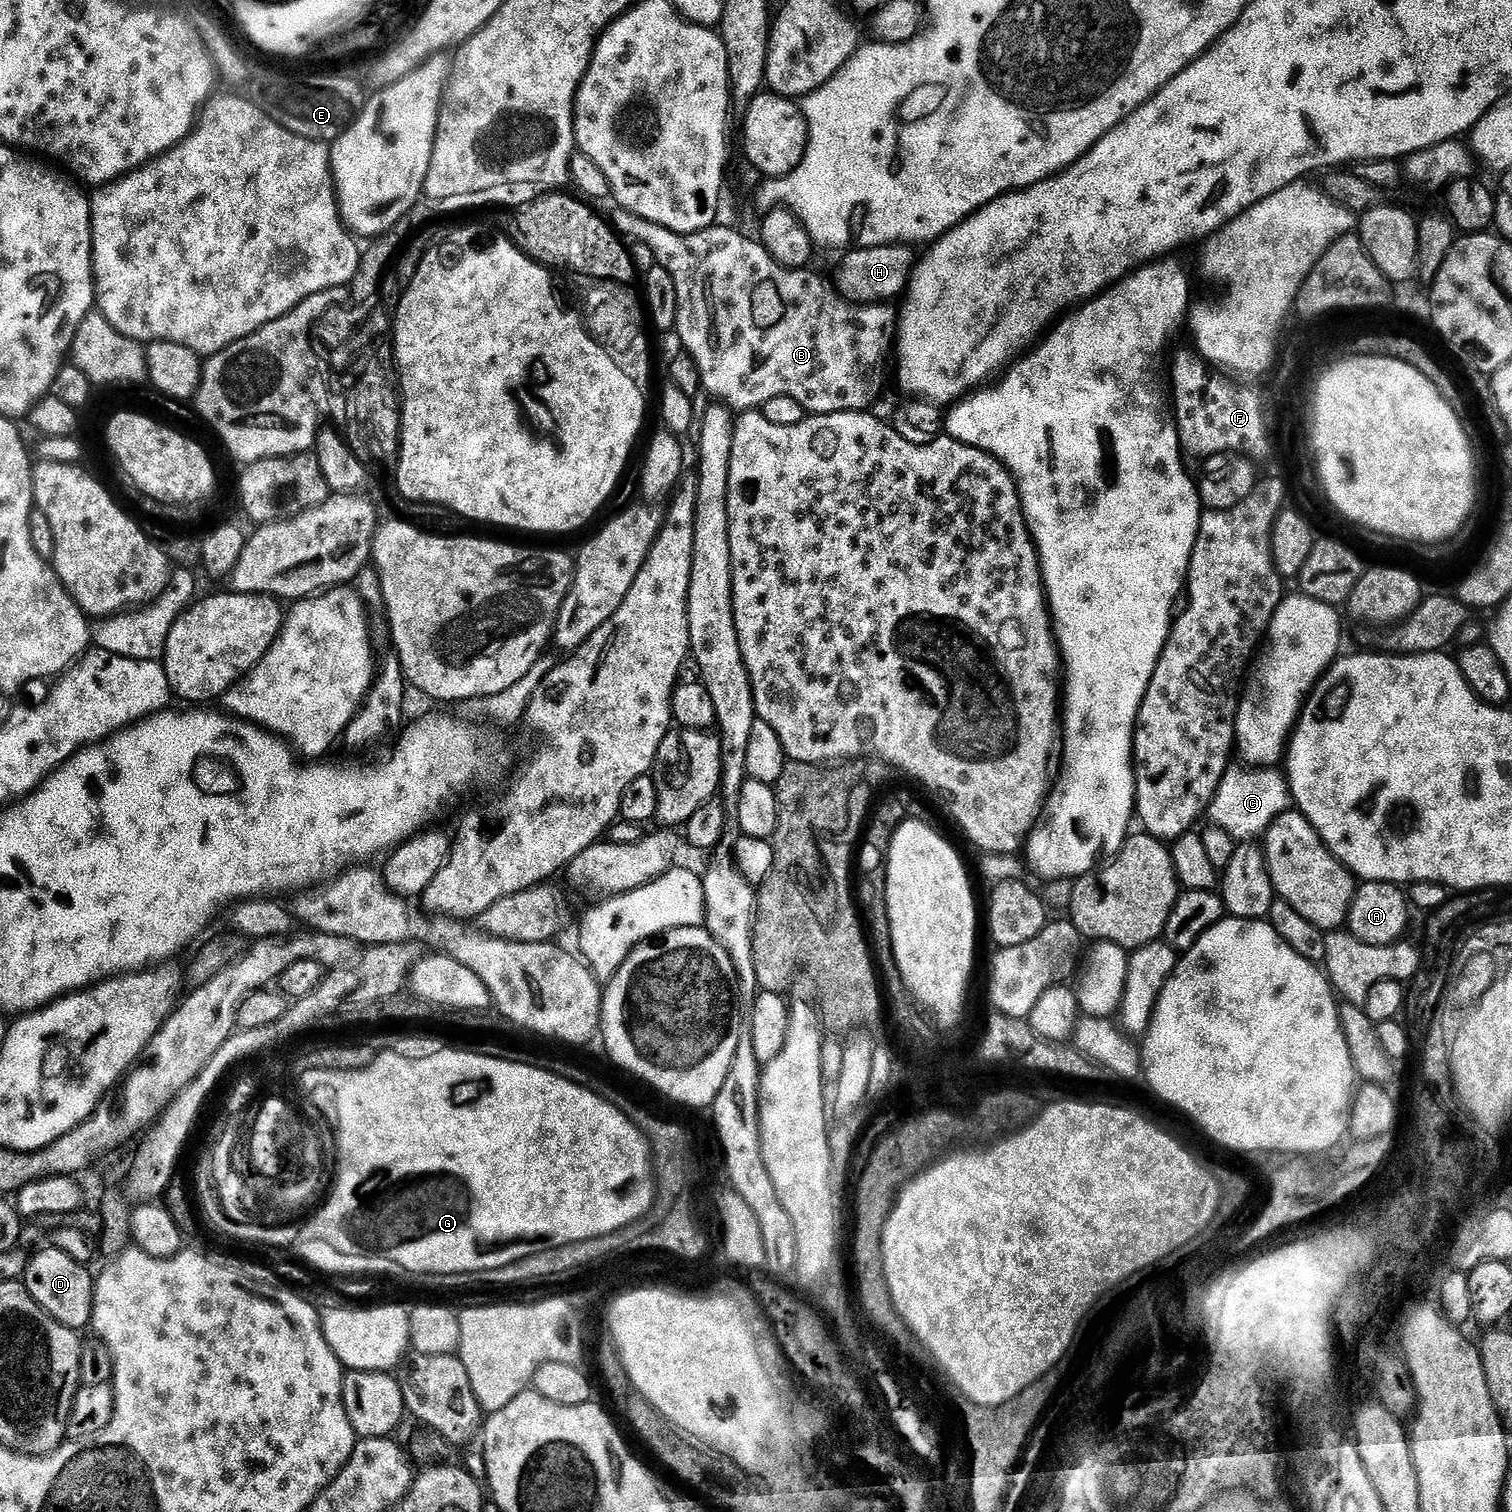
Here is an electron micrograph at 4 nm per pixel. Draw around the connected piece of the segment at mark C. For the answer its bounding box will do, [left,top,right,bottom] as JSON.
[1206,766,1294,843]

